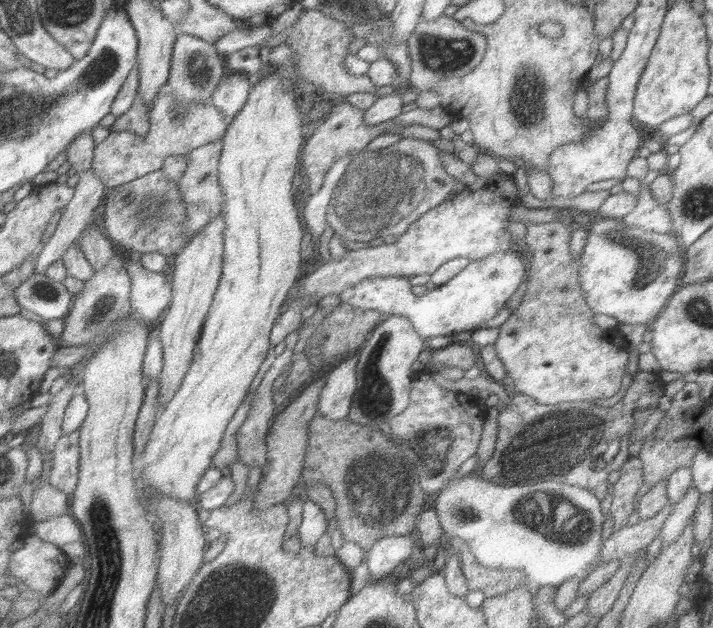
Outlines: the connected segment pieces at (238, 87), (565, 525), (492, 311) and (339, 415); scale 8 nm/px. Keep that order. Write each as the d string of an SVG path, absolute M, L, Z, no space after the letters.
M229 72L219 88L213 92L213 106L217 106L233 122L237 114L245 108L245 104L249 104L251 90L253 88L247 74Z
M481 470L473 474L457 474L449 480L449 484L437 494L433 510L437 512L443 530L451 538L461 538L477 556L479 564L485 568L501 568L501 570L525 570L529 580L537 586L553 586L561 588L569 578L587 578L595 572L597 560L605 546L605 510L601 510L601 498L591 490L563 484L563 482L537 482L527 486L499 486L489 482Z
M509 250L471 262L471 266L467 266L451 282L443 284L441 288L435 286L435 290L427 292L425 296L417 296L413 292L409 278L387 278L387 276L367 278L359 286L353 286L339 296L343 298L343 304L353 304L363 310L381 310L385 316L407 316L417 326L417 332L425 340L431 340L435 336L453 336L457 332L467 330L477 332L485 328L485 324L507 306L517 288L527 280L529 270L521 256L523 256L521 252Z
M359 350L355 356L349 360L343 360L339 368L335 368L329 376L327 386L323 388L323 398L319 404L319 414L331 418L331 420L347 420L353 410L355 394L359 390L359 360L361 360Z

